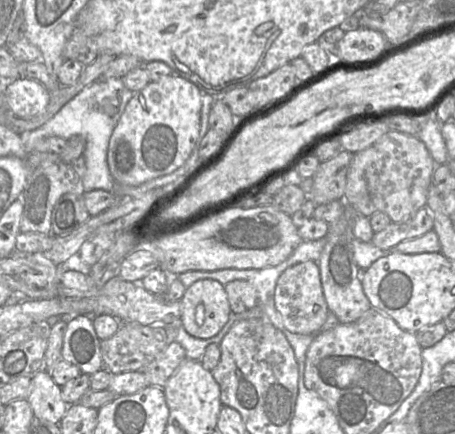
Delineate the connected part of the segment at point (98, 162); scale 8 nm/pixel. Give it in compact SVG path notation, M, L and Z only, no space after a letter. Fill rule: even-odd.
M109 78L109 79L97 79L95 82L84 87L75 97L68 101L49 121L47 121L41 127L25 131L20 134L23 144L28 150L35 150L37 143L51 136L58 136L69 140L72 136L78 135L85 138L86 146L83 152L83 158L86 165L86 170L81 178L82 189L84 192L89 192L96 189L102 189L115 193L118 198L121 197L134 197L138 198L143 196L144 193L165 186L174 182L178 177L184 177L187 173L194 169L199 158L199 146L209 130L209 114L212 105L215 101L209 93L202 92L202 110L201 110L201 126L198 138L194 145L191 155L189 156L186 163L173 171L172 173L151 179L136 186L121 186L112 177L108 163L107 163L107 152L110 137L113 133L115 126L117 125L121 115L123 114L125 107L129 100L132 98L134 92L130 91L125 87L122 80L119 78ZM108 99L111 103L117 107L116 113L109 115L101 110L101 103L103 100Z

